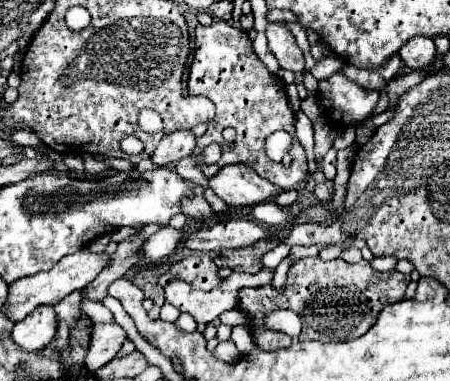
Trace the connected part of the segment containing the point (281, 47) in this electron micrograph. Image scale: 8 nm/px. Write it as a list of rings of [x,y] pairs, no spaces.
[[[267,23],[265,35],[269,39],[269,49],[277,57],[281,69],[289,69],[293,73],[303,71],[303,53],[295,43],[295,37],[285,27],[285,23]]]

